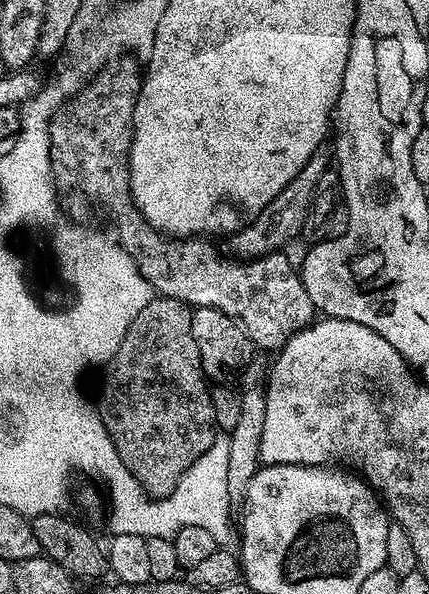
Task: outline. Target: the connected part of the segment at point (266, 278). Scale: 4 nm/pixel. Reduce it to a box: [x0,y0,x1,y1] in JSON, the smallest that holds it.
[50,57,314,353]

